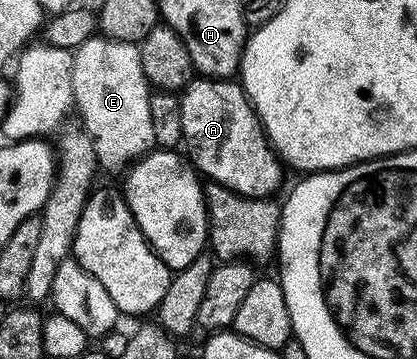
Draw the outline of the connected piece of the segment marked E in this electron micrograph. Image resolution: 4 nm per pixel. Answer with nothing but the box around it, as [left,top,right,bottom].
[69,35,152,174]

